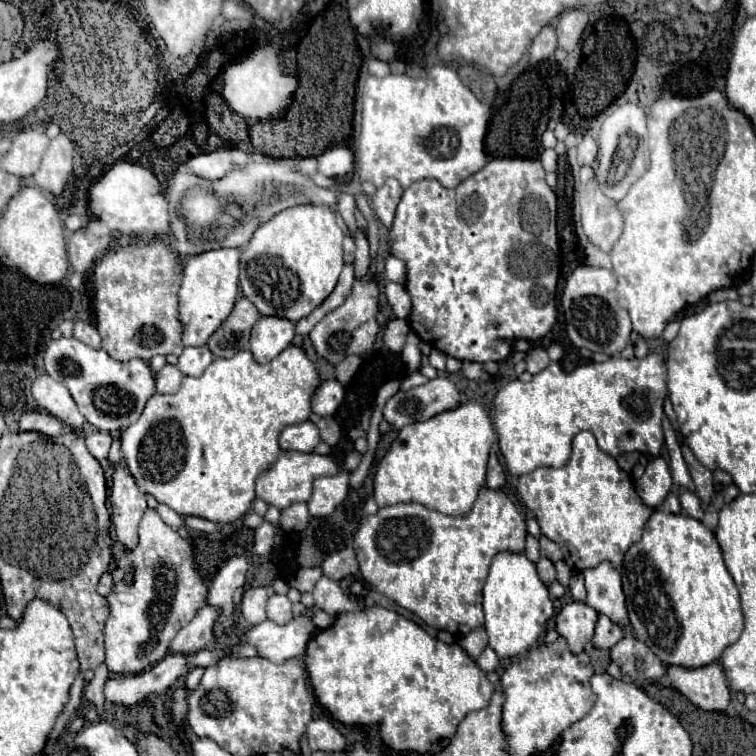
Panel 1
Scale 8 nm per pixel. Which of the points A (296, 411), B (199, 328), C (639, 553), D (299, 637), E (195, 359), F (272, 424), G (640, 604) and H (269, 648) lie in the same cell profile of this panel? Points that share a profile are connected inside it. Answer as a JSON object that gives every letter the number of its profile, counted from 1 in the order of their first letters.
{"A":1,"B":2,"C":3,"D":4,"E":5,"F":1,"G":3,"H":4}

